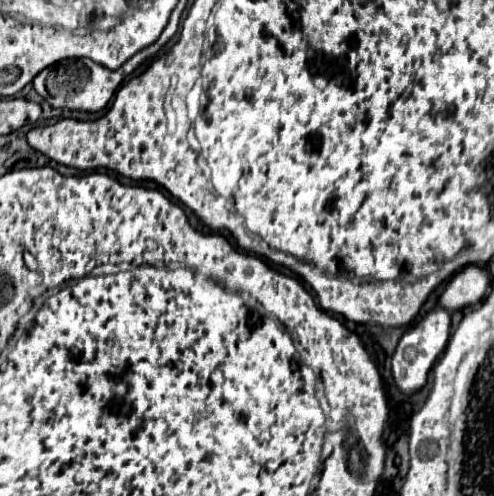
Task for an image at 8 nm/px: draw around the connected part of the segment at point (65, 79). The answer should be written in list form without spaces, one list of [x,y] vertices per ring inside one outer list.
[[[67,58],[57,64],[47,66],[33,78],[35,90],[47,100],[53,108],[69,108],[69,110],[87,110],[99,112],[107,106],[117,86],[127,76],[127,70],[121,66],[119,70],[109,70],[89,58]]]

